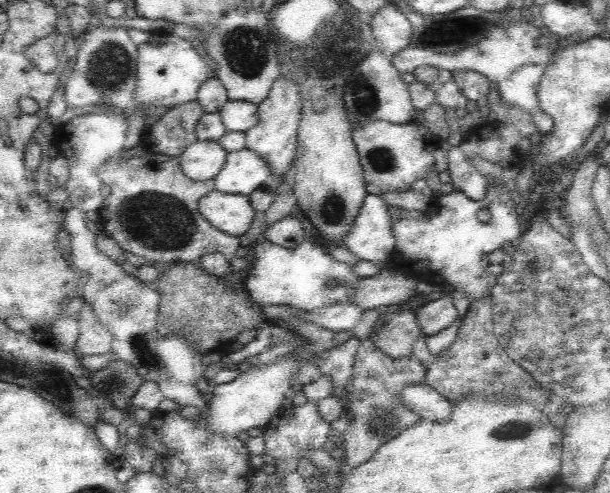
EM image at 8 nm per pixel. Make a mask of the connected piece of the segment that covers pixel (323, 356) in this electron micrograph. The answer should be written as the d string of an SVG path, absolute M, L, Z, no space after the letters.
M350 338L344 344L339 344L330 350L315 354L318 357L318 366L322 374L332 379L334 386L343 386L352 375L352 364L360 346L358 338Z

